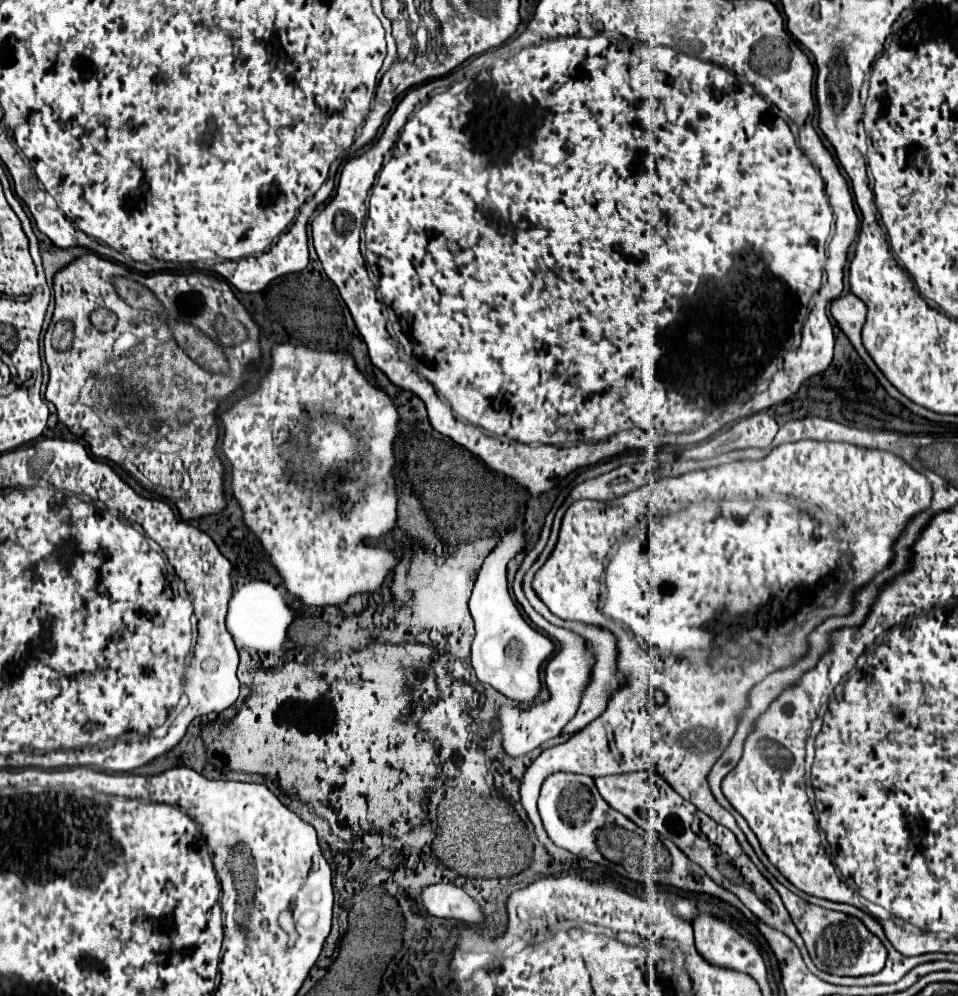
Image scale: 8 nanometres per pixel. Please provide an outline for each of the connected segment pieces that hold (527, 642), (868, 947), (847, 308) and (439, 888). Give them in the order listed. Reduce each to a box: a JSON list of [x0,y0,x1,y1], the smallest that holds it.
[[469,530,555,702],[769,876,887,976],[831,294,889,384],[423,884,483,926]]

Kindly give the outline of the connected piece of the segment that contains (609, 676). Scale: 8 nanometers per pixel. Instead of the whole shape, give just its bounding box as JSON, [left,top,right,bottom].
[523,556,625,734]

